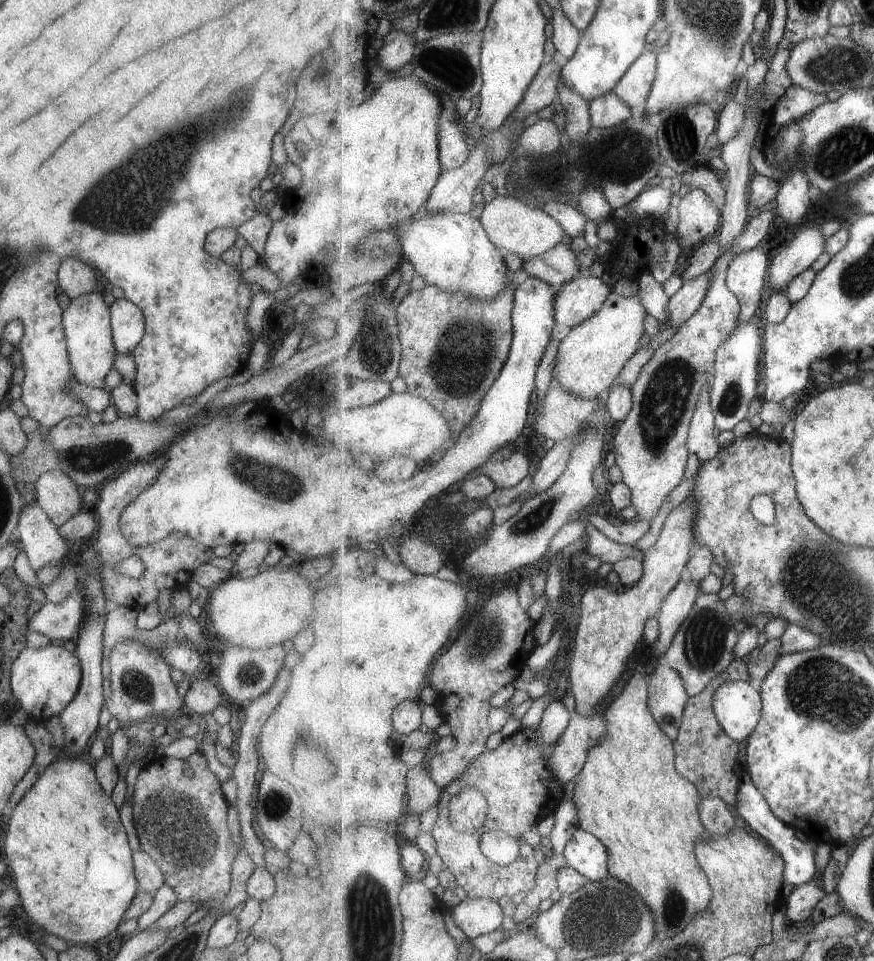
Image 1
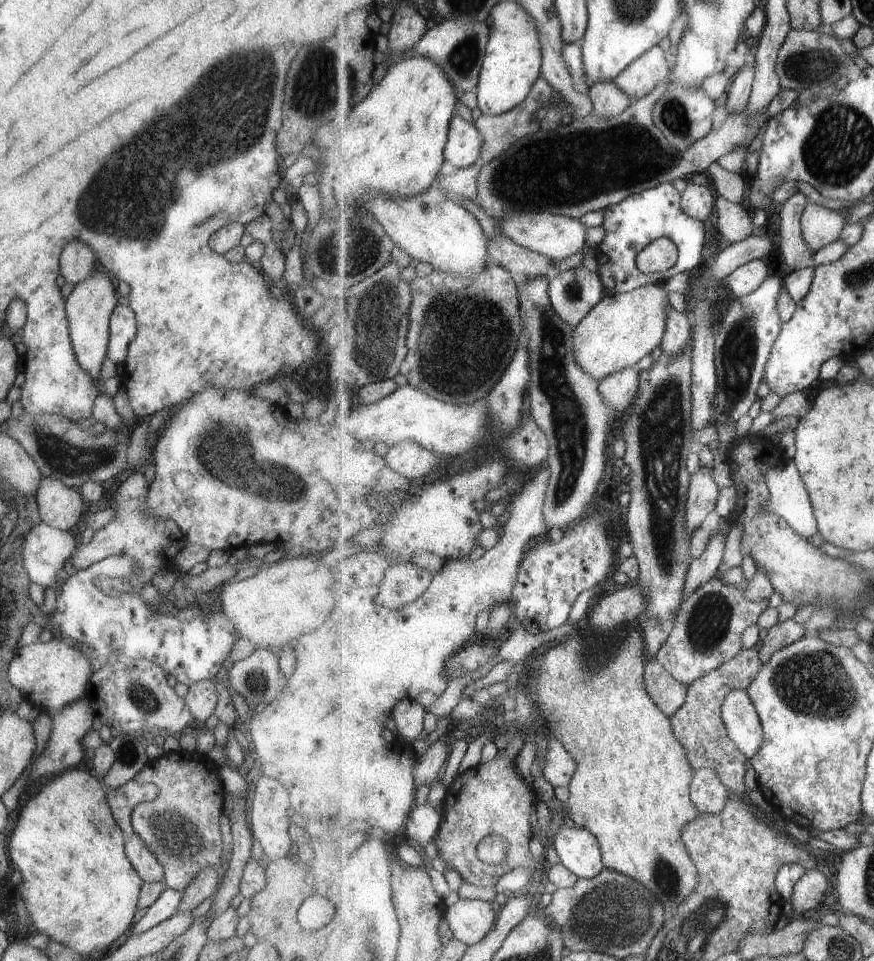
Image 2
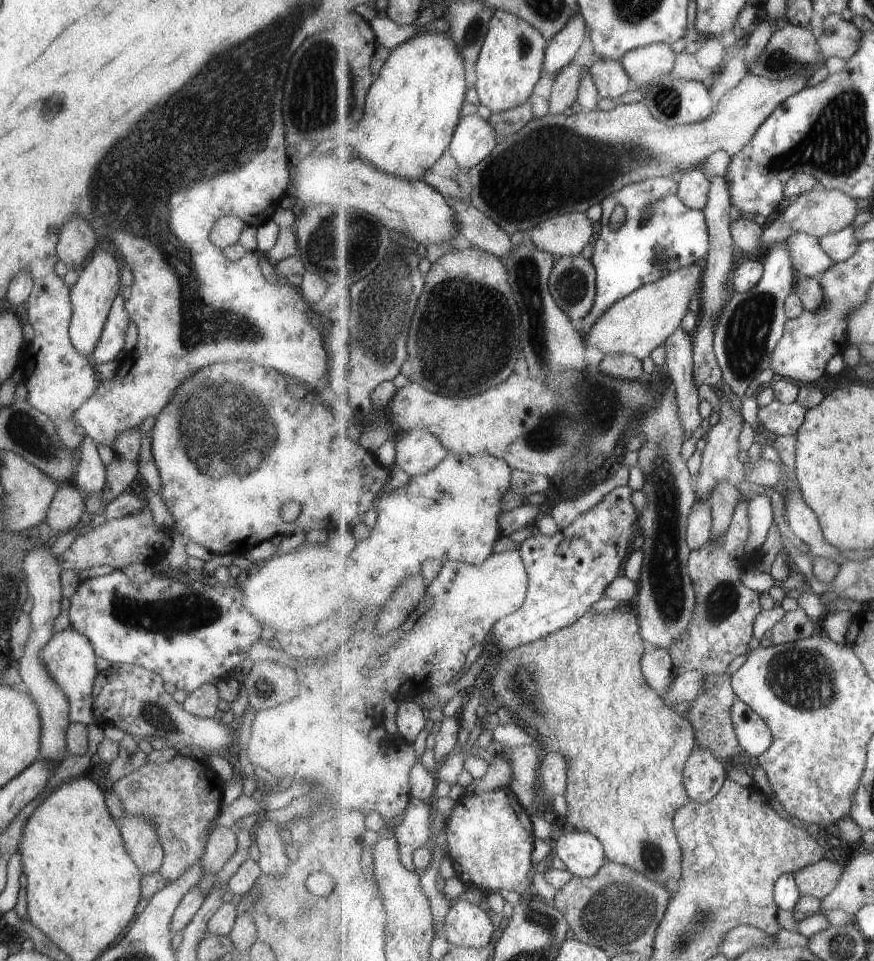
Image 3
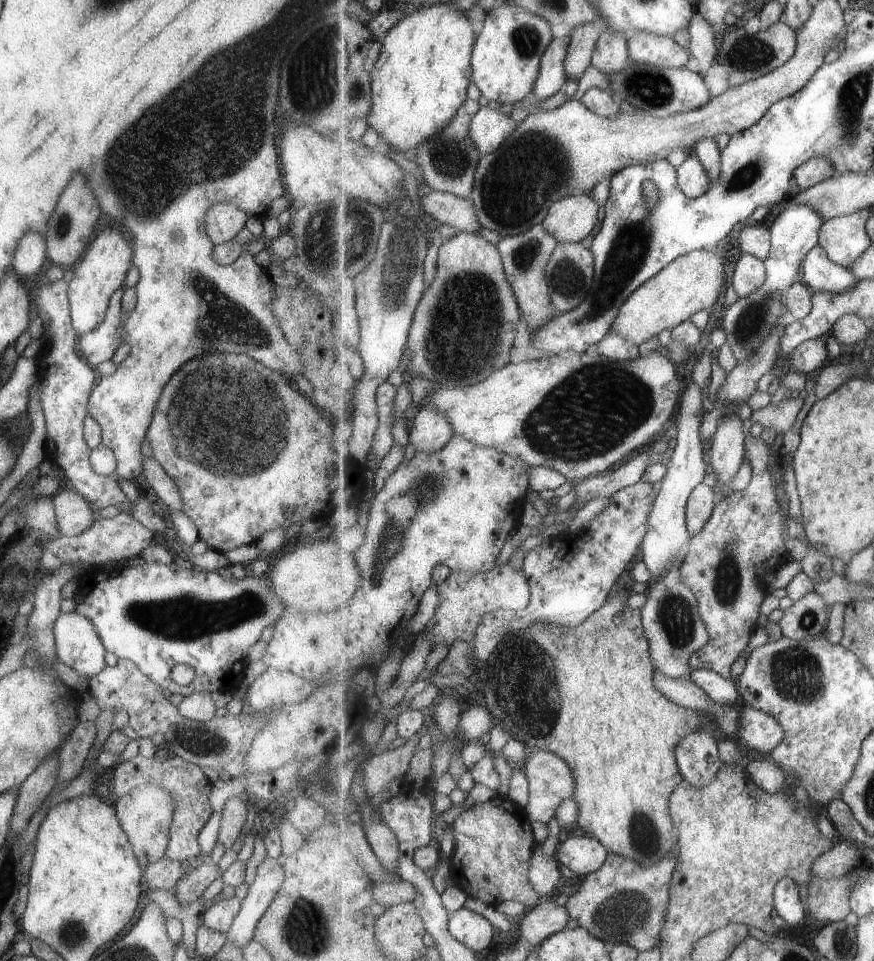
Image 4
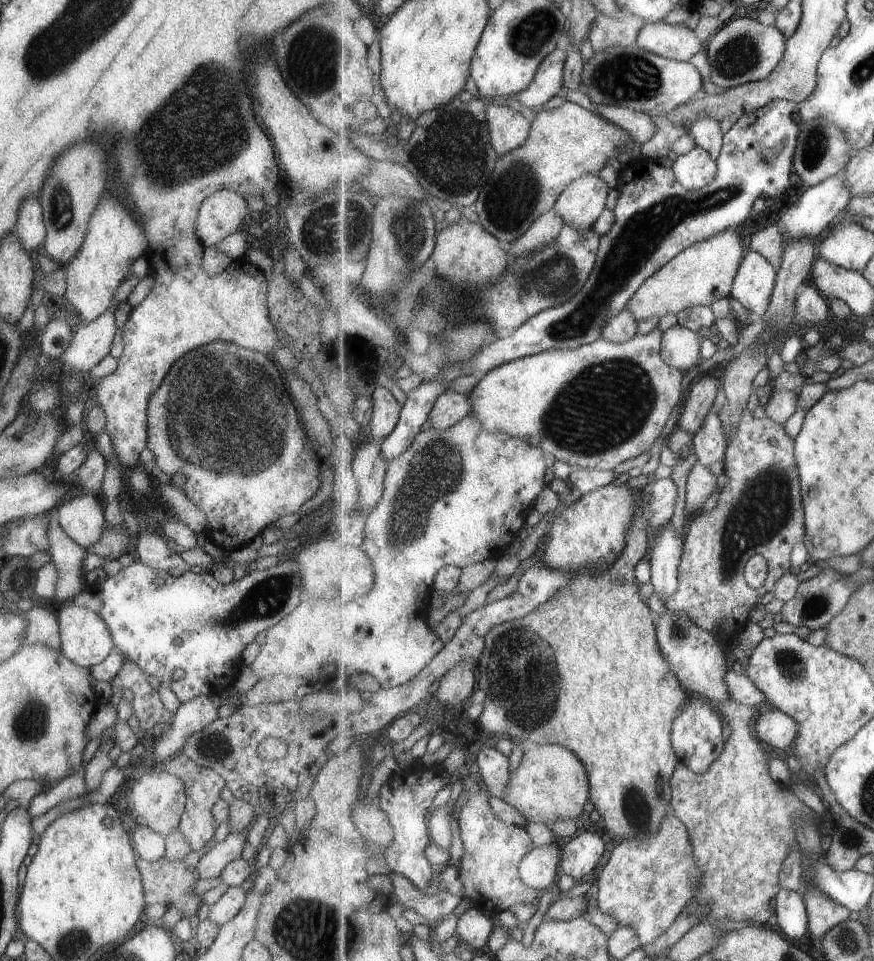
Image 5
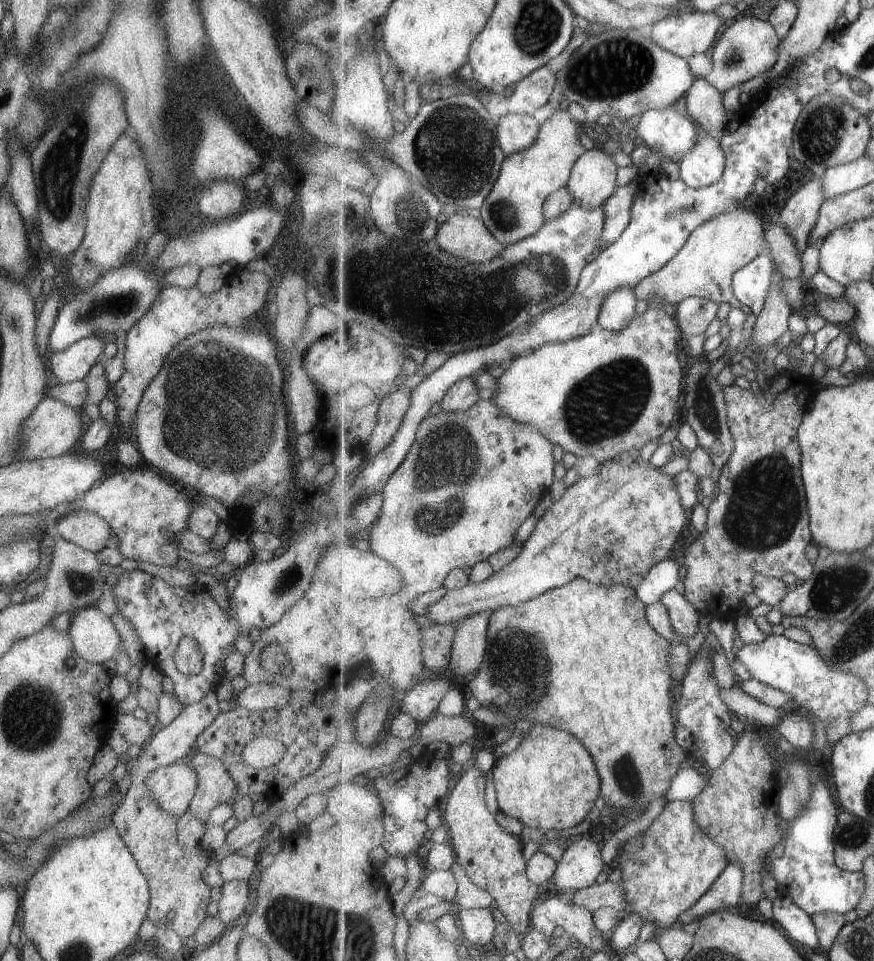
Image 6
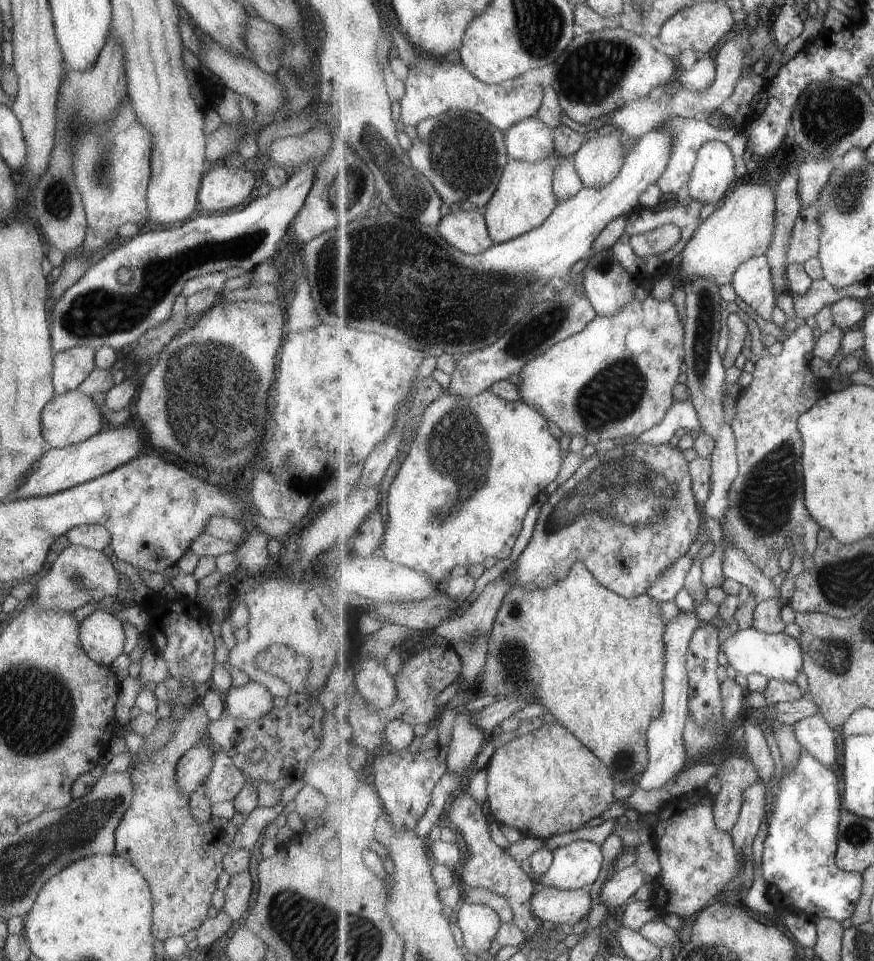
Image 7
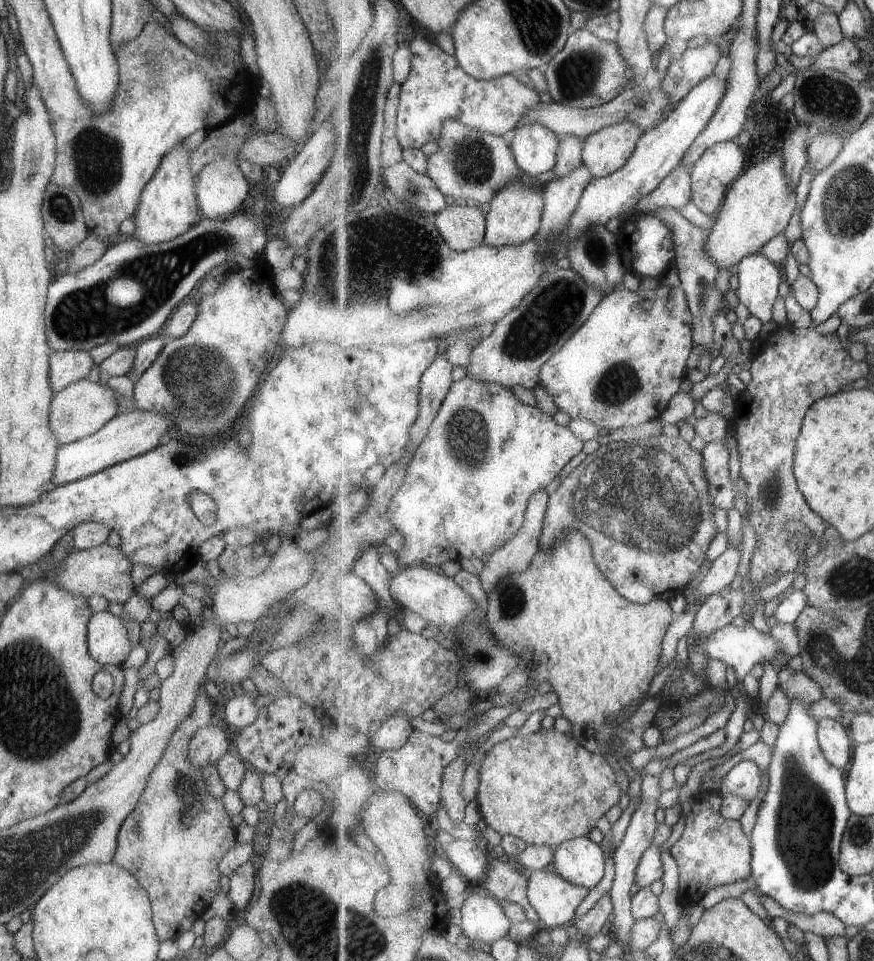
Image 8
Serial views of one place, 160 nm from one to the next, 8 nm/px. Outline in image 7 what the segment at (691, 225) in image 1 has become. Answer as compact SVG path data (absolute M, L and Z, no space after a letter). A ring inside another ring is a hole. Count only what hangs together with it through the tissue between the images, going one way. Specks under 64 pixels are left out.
M707 141L699 150L690 179L686 186L695 200L723 202L725 190L735 178L735 156L723 141Z

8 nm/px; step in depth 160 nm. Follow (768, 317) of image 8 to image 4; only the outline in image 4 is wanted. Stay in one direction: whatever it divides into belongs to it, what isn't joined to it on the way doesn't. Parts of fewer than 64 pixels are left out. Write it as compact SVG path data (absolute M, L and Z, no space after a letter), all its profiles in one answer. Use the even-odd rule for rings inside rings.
M742 254L736 263L732 286L739 298L752 295L768 279L766 261L757 256Z

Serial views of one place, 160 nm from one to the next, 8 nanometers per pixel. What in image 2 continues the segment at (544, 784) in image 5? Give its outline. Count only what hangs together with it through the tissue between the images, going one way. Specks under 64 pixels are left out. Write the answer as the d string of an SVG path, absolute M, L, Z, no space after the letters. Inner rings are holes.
M557 738L550 740L546 752L546 765L544 777L554 786L570 786L573 775L578 769L576 757L565 748L565 745Z

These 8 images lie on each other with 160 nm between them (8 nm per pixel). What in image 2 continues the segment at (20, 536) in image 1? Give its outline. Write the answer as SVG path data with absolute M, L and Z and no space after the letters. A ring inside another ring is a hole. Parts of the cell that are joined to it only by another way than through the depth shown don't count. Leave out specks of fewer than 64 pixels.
M41 520L35 523L22 542L22 565L30 582L44 589L55 587L56 572L73 555L77 545L76 532L50 527Z

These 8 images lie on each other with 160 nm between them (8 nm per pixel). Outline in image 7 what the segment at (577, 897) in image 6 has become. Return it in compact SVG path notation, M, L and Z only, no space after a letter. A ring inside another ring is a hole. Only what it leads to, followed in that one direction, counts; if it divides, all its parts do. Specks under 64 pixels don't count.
M634 864L617 871L606 881L600 892L600 903L611 908L619 908L629 903L635 892L645 883L645 874Z

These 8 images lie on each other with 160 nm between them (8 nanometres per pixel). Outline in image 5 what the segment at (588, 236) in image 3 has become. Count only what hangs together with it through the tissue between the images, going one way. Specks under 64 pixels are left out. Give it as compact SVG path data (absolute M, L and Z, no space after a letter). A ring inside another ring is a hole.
M598 175L580 176L559 195L554 211L574 229L591 229L605 210L610 192Z

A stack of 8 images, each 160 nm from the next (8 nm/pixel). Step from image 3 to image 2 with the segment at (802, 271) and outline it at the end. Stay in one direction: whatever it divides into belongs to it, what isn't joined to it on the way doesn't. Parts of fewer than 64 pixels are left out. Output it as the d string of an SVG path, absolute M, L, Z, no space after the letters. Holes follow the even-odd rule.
M797 191L780 208L780 252L784 256L784 262L793 269L817 267L814 261L815 253L807 246L802 231L802 216L809 203L808 196Z

